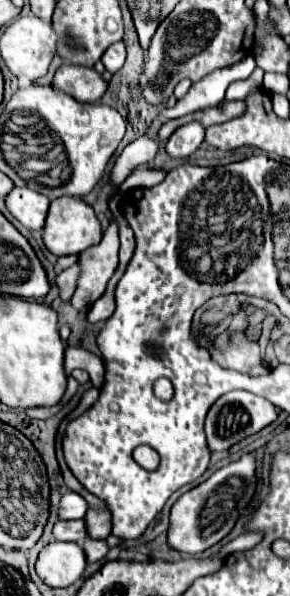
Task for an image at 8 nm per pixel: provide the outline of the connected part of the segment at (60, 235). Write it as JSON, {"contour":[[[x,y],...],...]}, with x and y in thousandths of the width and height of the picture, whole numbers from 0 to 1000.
{"contour":[[[210,329],[176,339],[169,356],[162,356],[162,369],[148,379],[148,406],[183,430],[279,426],[307,413],[341,409],[348,396],[355,396],[348,376],[341,376],[321,349],[300,339],[286,339],[266,329]]]}

